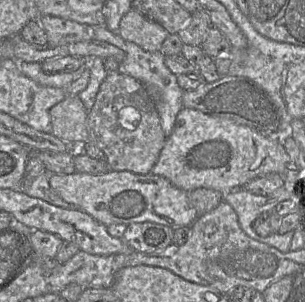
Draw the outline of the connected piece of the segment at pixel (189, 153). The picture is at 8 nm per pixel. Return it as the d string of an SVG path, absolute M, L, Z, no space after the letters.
M183 107L151 174L166 178L186 192L208 188L225 194L243 188L257 176L282 174L288 161L289 156L277 139L246 125Z

